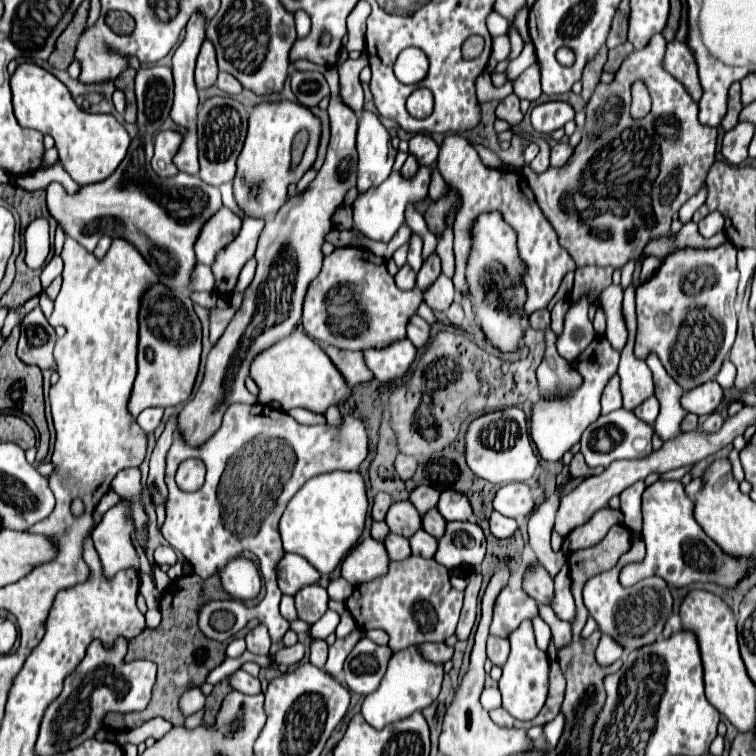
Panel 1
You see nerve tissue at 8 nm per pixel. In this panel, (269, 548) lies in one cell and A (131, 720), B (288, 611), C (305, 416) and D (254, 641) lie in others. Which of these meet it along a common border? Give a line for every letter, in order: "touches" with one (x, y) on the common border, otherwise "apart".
A: touches (202, 630)
B: touches (280, 610)
C: touches (303, 423)
D: touches (267, 630)

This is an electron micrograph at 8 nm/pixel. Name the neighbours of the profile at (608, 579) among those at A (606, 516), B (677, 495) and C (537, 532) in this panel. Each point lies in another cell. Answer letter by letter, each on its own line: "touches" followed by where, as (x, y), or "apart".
A: apart
B: touches (643, 577)
C: apart

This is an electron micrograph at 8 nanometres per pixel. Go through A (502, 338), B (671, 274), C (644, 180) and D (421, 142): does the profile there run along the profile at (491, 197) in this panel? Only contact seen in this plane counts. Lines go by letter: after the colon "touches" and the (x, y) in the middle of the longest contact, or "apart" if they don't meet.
A: touches (517, 248)
B: apart
C: touches (547, 219)
D: touches (438, 154)

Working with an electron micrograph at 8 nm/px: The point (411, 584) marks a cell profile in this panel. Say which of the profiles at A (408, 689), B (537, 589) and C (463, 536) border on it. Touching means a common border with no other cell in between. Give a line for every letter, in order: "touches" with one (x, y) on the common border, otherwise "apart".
A: touches (404, 648)
B: apart
C: touches (442, 565)

